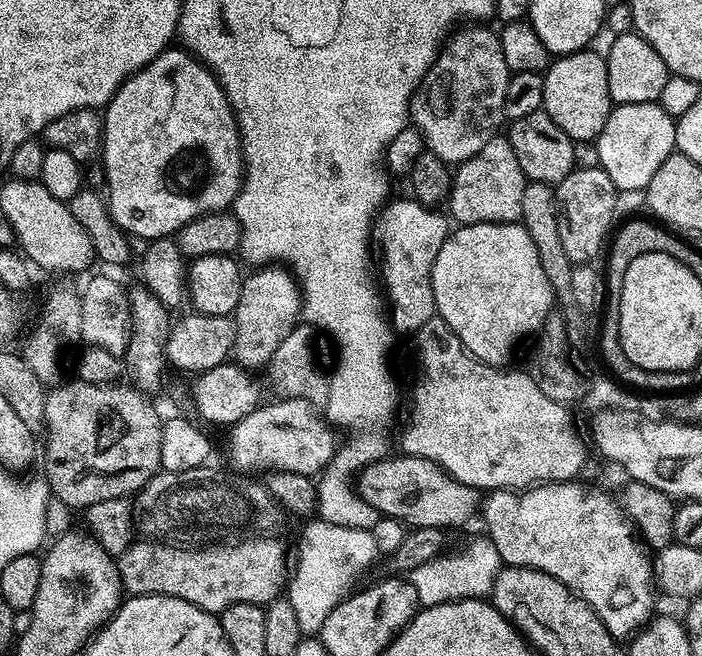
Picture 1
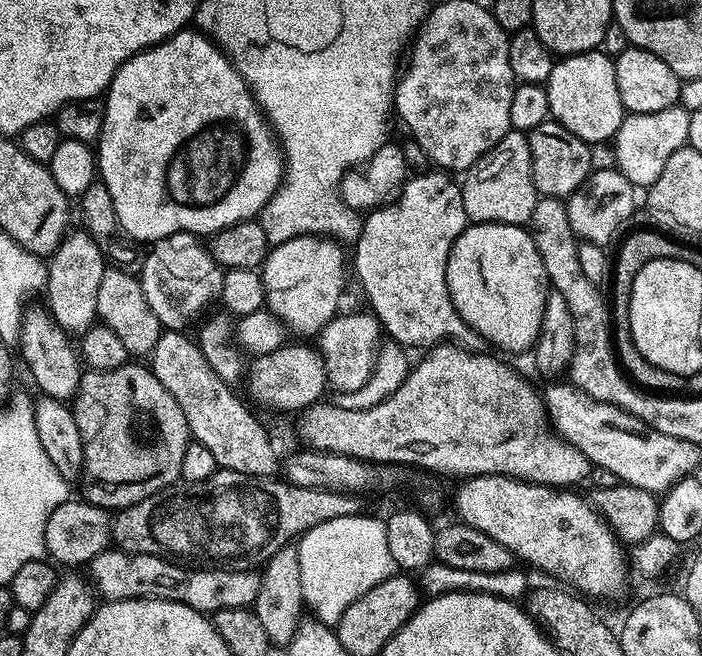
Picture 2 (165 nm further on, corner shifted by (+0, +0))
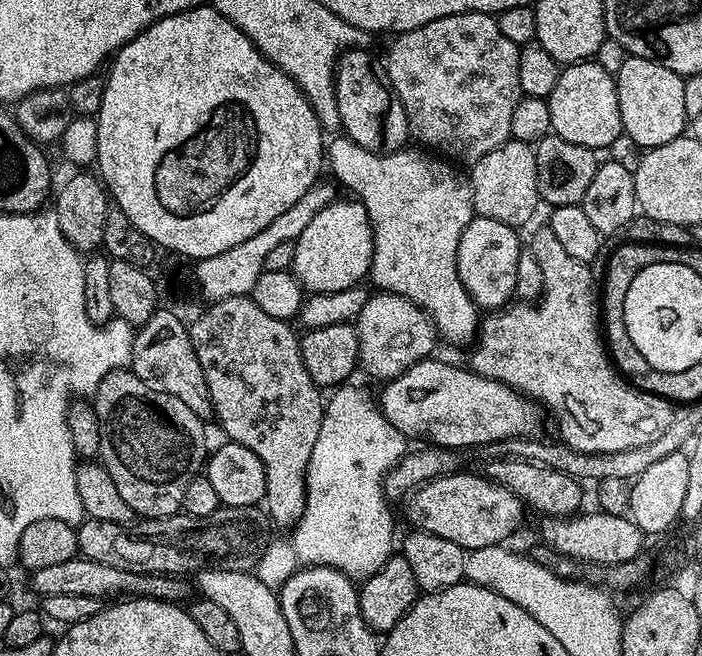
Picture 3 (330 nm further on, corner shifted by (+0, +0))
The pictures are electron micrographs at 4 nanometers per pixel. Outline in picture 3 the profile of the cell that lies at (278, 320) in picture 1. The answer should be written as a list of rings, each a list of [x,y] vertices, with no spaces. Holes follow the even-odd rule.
[[[337,198],[327,204],[295,240],[291,273],[300,287],[313,292],[337,292],[357,287],[372,271],[374,238],[366,206],[355,198]]]

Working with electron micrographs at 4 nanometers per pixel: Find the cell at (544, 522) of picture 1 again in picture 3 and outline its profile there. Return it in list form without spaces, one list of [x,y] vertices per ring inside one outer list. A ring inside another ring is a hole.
[[[457,470],[451,476],[437,476],[429,484],[416,489],[403,505],[411,527],[417,532],[438,534],[438,538],[458,542],[458,546],[466,550],[507,541],[507,536],[519,530],[526,505],[510,490],[480,476]]]

